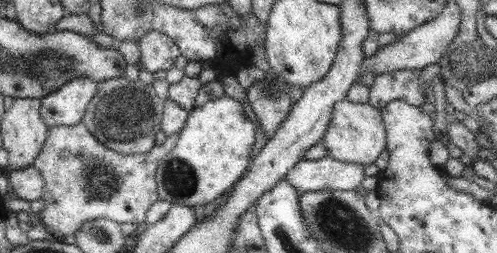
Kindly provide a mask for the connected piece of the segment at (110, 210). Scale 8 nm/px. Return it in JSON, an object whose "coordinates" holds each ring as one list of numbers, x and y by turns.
{"coordinates":[[83,123,71,127,50,128,45,146,34,162,46,180,45,196,42,198,44,207,37,218,47,228,51,237,76,236,84,222,98,218,108,218,119,224,143,222,147,208,159,199,154,174,160,167,163,157,176,145,177,139,178,134,171,134,158,148,149,149,143,154,117,154,99,142]]}

